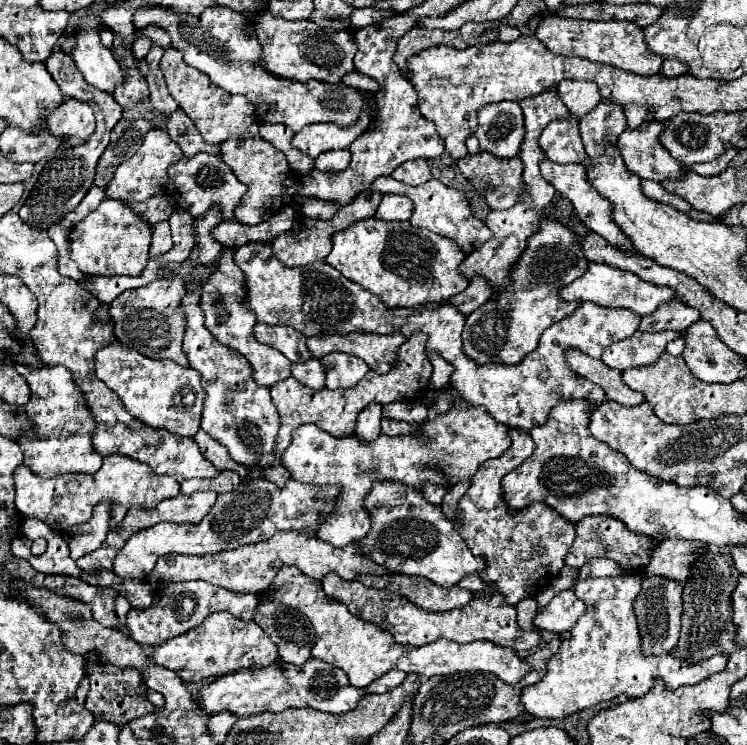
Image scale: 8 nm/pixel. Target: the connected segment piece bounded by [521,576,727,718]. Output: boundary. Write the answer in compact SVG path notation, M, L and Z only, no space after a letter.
M615 576L615 578L593 578L593 580L583 580L575 584L575 596L585 602L587 610L585 614L577 620L575 628L571 628L571 638L563 640L559 650L551 656L547 664L547 674L543 676L541 682L527 686L525 692L521 694L521 702L525 710L535 716L535 718L565 718L573 712L585 710L595 706L597 702L613 700L619 694L627 694L629 698L641 698L645 696L657 680L665 684L665 688L679 688L679 686L691 686L703 682L709 674L723 672L727 666L727 656L715 654L711 658L705 658L701 662L687 662L683 658L677 658L673 652L653 656L653 654L643 654L641 650L641 634L637 630L637 618L633 612L633 600L635 592L641 590L641 576Z

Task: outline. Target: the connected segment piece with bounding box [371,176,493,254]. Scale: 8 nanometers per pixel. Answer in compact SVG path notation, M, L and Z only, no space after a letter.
M381 176L381 178L377 178L373 182L371 188L377 188L381 194L391 194L393 192L393 194L405 194L407 198L411 198L415 210L413 210L413 216L411 216L409 222L413 226L427 228L427 230L431 230L431 232L435 232L439 236L445 236L445 238L453 240L461 248L461 252L465 252L465 254L481 248L493 236L491 230L479 218L473 216L467 198L461 192L441 184L439 180L429 180L429 182L425 182L425 184L417 186L417 188L405 188L405 184L393 180L391 176Z

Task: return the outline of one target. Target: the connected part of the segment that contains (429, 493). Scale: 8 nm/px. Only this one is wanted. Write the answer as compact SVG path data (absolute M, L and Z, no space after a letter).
M427 482L425 490L421 490L421 492L423 492L423 496L425 496L433 506L439 506L439 504L441 504L441 500L443 500L443 496L447 494L447 490L445 490L443 486L433 484L433 482Z

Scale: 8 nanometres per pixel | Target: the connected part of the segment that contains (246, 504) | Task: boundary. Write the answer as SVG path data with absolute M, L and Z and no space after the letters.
M243 480L233 492L217 494L217 502L211 512L197 524L169 524L161 522L157 526L139 530L127 544L117 552L113 562L113 572L121 578L147 578L155 568L159 556L165 554L213 554L221 550L233 550L241 544L257 544L269 540L275 532L297 530L305 534L315 534L321 520L335 510L339 496L337 486L309 486L297 480L289 480L283 488L275 488L269 496L265 508L265 482L263 480Z

